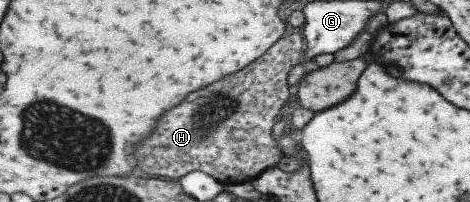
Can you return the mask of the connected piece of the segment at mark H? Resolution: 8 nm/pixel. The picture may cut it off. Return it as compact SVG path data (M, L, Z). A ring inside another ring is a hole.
M293 33L278 40L265 55L243 70L229 74L229 77L209 88L193 92L181 106L173 108L173 112L161 118L155 136L145 140L143 148L137 150L136 155L140 160L137 170L147 175L170 180L178 180L194 170L202 170L218 178L224 184L237 184L237 182L251 181L257 178L263 170L276 167L283 156L273 138L275 116L279 114L279 110L291 96L287 76L293 70L293 66L297 66L303 60L303 53L307 48L305 42L303 35Z

